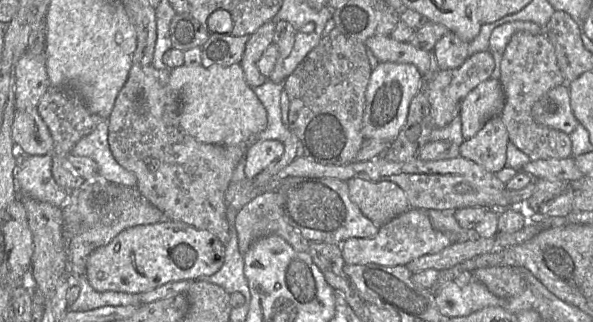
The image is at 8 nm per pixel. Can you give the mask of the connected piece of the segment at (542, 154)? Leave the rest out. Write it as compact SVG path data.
M544 30L536 35L519 31L511 37L502 54L499 81L505 97L500 117L506 127L509 141L532 161L572 157L572 143L569 135L536 123L531 114L535 102L546 92L565 84L557 63L554 47L545 35Z

